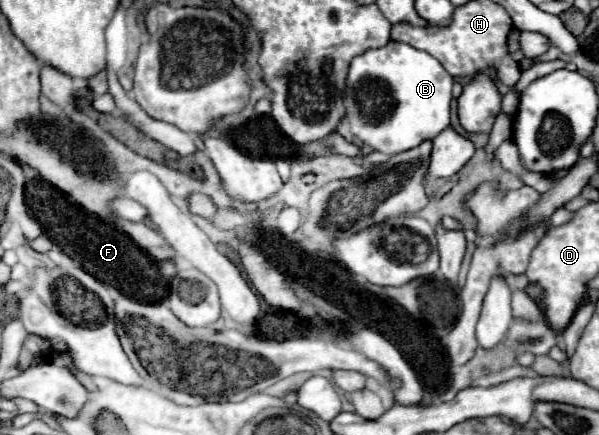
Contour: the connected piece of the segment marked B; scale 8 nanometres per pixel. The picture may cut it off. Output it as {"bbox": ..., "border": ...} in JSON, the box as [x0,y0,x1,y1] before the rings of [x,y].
{"bbox":[346,42,452,152],"border":[[[388,42],[352,60],[346,80],[346,120],[352,132],[378,152],[410,150],[448,128],[452,84],[452,76],[428,52],[404,42]]]}

